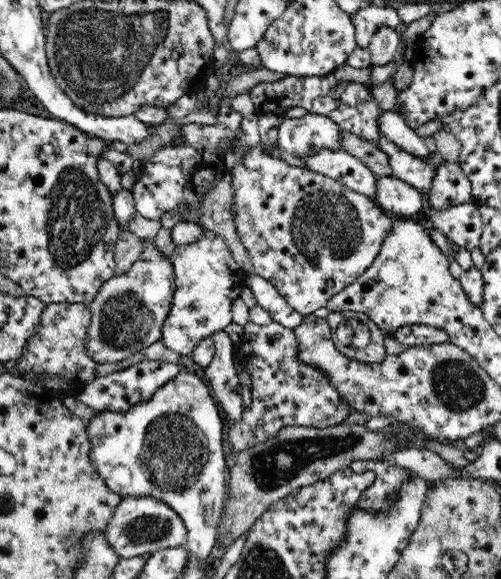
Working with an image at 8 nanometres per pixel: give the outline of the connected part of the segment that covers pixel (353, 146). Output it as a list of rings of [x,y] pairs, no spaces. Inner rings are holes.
[[[348,131],[341,133],[343,149],[362,161],[373,173],[379,177],[393,177],[390,161],[374,143],[365,141]]]

